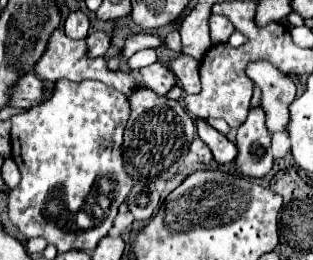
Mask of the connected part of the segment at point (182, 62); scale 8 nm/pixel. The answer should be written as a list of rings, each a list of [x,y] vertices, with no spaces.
[[[178,54],[176,58],[170,60],[168,68],[170,68],[172,74],[176,74],[178,84],[182,84],[182,88],[186,88],[186,90],[196,90],[198,88],[200,62],[196,58],[192,58],[188,54]]]

